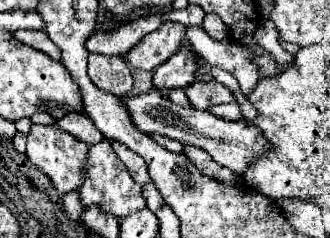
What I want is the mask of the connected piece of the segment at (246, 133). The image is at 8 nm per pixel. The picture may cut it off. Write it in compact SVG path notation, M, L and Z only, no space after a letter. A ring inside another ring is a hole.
M156 90L138 94L138 96L122 96L120 100L128 106L128 112L132 114L132 122L136 122L138 130L148 132L148 134L150 132L164 134L182 144L198 146L198 148L206 150L218 164L230 168L236 174L244 174L244 168L252 162L252 158L258 158L258 154L262 154L264 148L268 146L268 142L262 138L262 134L256 126L250 126L244 120L228 122L228 120L214 116L212 112L182 108L182 106L170 102L166 96L160 96Z

